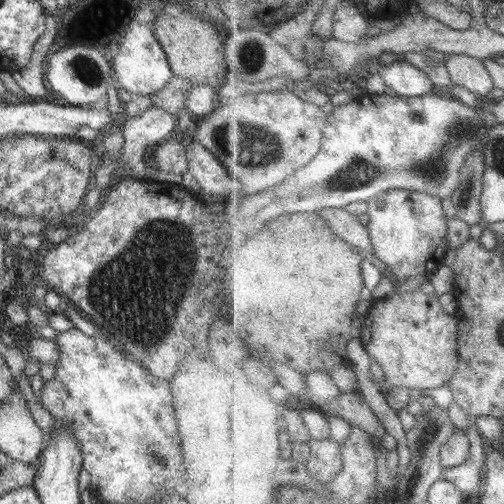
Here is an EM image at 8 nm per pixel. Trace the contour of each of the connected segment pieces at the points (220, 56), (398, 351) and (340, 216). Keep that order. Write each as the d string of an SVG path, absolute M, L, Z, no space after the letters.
M169 7L167 12L158 15L153 30L166 53L169 65L176 77L186 78L194 84L207 84L219 88L229 80L229 70L224 60L223 33L187 10Z
M421 289L391 294L387 298L374 301L368 313L365 314L363 345L385 371L386 380L394 387L407 389L436 389L454 380L458 367L461 366L460 320L456 315L446 312L444 304L434 292L426 294Z
M347 208L318 209L317 213L329 221L338 236L362 250L367 250L373 259L377 258L369 225L362 224L358 215L352 214Z

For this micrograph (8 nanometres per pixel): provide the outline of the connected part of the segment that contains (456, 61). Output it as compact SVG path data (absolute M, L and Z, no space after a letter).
M452 54L448 56L446 65L452 82L461 84L484 98L491 98L493 90L497 88L485 59L469 54Z

